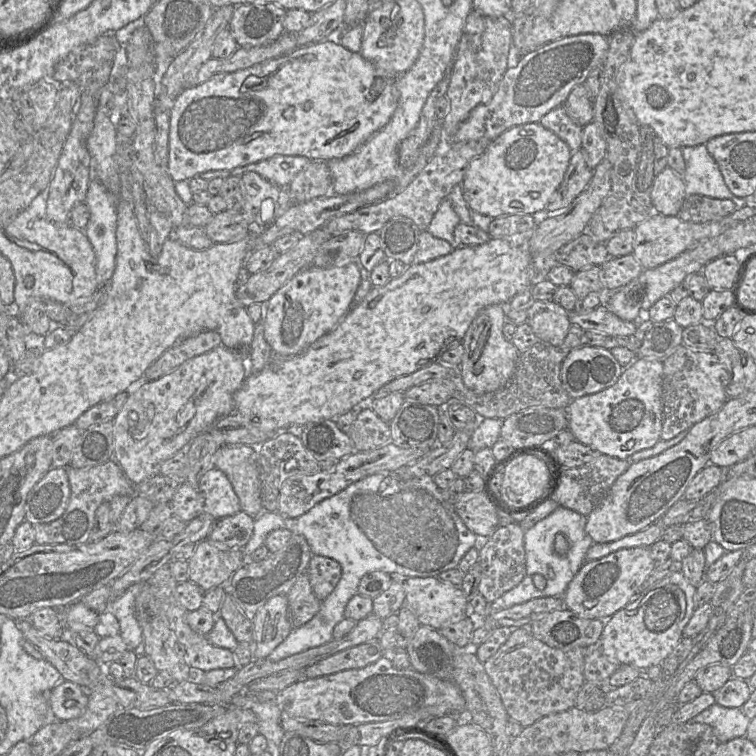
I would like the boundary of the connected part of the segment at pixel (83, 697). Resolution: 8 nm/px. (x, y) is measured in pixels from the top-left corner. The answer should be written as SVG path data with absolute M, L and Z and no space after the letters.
M62 681L50 690L48 703L59 721L68 721L81 717L88 705L88 696L74 682Z

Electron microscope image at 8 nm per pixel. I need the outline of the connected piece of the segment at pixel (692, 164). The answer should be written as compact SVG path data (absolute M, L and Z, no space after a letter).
M706 144L681 149L686 164L684 183L687 196L697 194L715 199L729 199L737 208L746 206L745 199L736 197L728 189L720 168L708 152Z

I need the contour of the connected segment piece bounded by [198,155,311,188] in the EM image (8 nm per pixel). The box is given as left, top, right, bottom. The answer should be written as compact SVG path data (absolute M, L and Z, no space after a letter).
M274 156L270 159L235 168L231 171L208 171L198 176L209 181L213 178L225 179L231 176L242 176L247 172L256 172L276 186L286 188L293 178L307 167L310 162L310 159L302 156Z

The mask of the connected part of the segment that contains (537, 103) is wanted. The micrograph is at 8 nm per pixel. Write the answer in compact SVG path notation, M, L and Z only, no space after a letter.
M580 34L523 55L515 68L505 72L492 99L476 106L447 142L451 145L478 139L493 141L514 126L539 123L545 114L563 105L573 88L583 84L590 72L604 62L608 49L609 37Z

